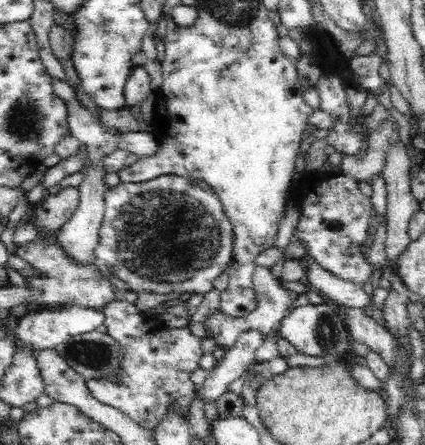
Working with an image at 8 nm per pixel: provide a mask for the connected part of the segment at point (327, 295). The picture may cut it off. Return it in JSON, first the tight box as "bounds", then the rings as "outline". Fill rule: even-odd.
{"bounds":[305,258,373,309],"outline":[[[309,258],[305,282],[308,288],[319,292],[326,300],[337,301],[347,308],[363,309],[373,303],[373,298],[364,292],[361,284],[335,277],[321,268],[314,258]]]}

